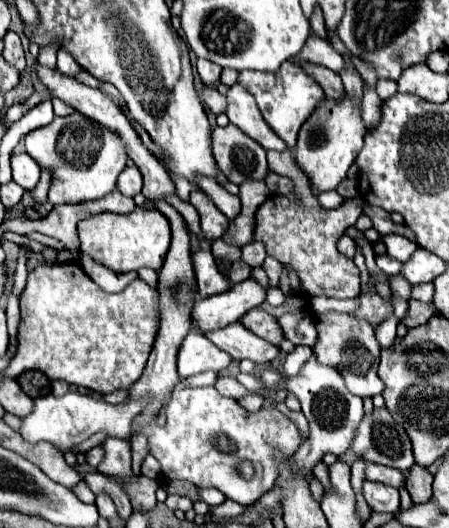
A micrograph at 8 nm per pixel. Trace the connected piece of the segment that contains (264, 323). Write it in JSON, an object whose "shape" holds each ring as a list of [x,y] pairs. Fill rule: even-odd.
{"shape":[[[254,308],[250,312],[246,312],[242,318],[240,318],[242,326],[246,326],[250,332],[254,332],[256,336],[264,338],[266,342],[270,344],[280,344],[280,340],[284,338],[282,336],[282,328],[280,324],[276,322],[274,316],[270,316],[268,312],[260,310],[260,308]]]}

